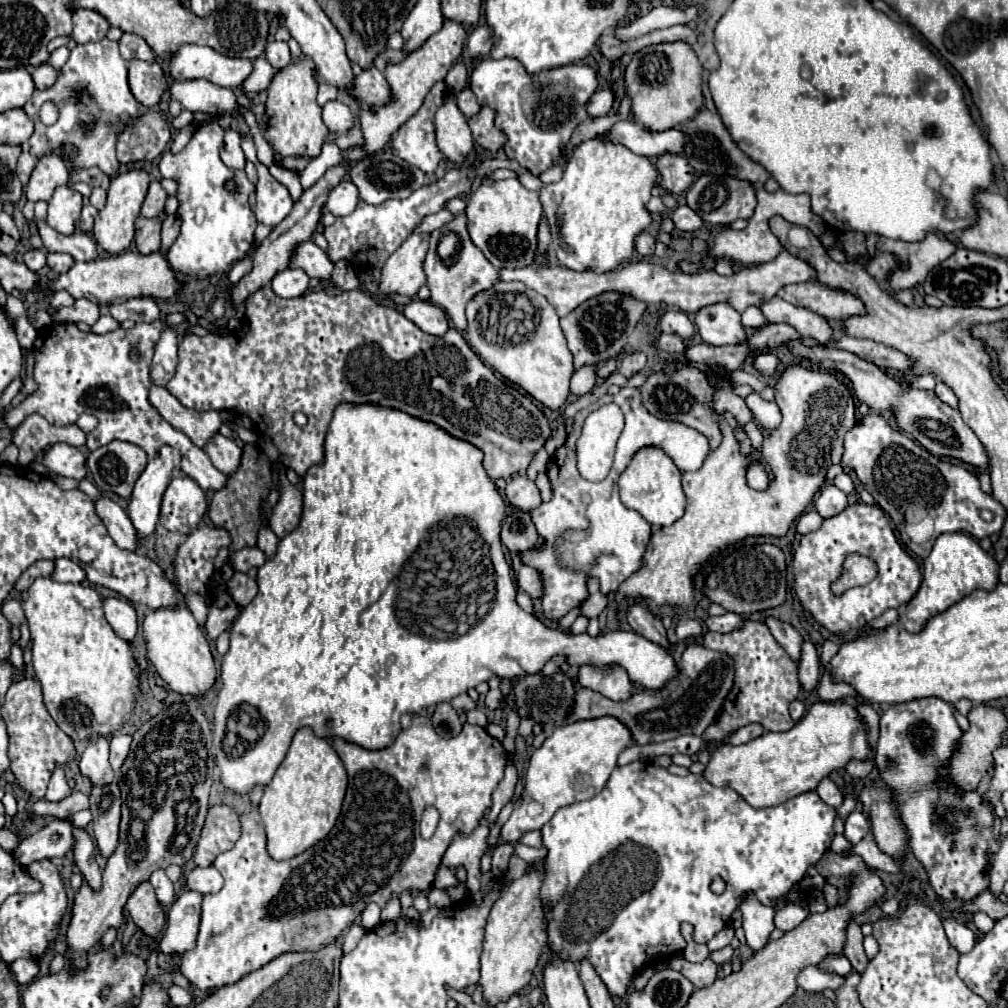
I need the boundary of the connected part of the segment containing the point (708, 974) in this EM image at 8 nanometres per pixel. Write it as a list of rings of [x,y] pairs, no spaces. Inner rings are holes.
[[[674,957],[668,961],[668,967],[690,979],[696,989],[712,985],[718,973],[718,965],[712,959],[704,959],[702,963],[690,963],[684,957]]]

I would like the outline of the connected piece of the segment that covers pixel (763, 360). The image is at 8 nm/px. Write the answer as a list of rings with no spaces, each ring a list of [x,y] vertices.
[[[760,353],[760,355],[754,357],[754,367],[756,367],[762,375],[770,377],[770,375],[774,375],[774,371],[776,371],[776,367],[778,367],[778,359],[776,359],[774,353]]]

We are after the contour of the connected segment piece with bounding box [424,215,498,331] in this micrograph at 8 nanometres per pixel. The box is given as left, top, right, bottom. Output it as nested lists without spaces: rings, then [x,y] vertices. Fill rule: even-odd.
[[[458,215],[452,223],[448,223],[444,229],[436,229],[430,233],[430,249],[424,261],[424,271],[428,277],[428,287],[430,287],[430,303],[438,305],[448,319],[454,323],[458,331],[466,329],[466,305],[482,291],[490,289],[498,281],[498,269],[484,257],[476,245],[472,245],[468,231],[466,231],[466,217]],[[454,235],[458,239],[456,247],[452,247],[450,255],[440,255],[438,245],[444,237]]]

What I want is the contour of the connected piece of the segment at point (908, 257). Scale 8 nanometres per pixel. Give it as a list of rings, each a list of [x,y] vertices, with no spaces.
[[[930,233],[920,243],[904,243],[904,241],[892,241],[892,239],[878,239],[876,243],[878,251],[892,251],[894,255],[900,255],[902,261],[910,263],[908,271],[900,271],[900,285],[890,285],[892,291],[916,287],[926,279],[926,275],[936,267],[940,261],[948,259],[954,253],[954,243],[948,239],[940,239],[936,233]]]

